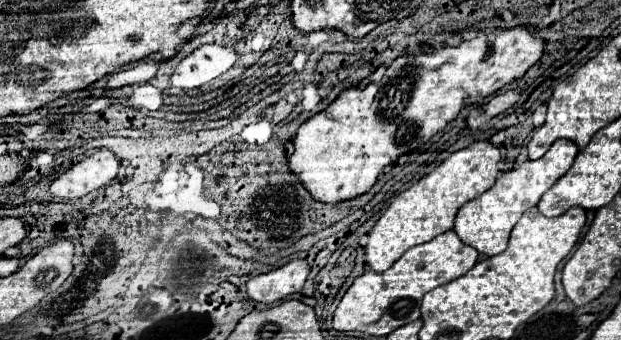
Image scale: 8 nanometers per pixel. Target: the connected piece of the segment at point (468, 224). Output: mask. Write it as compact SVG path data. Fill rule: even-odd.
M557 140L549 148L549 152L545 156L541 156L539 160L527 160L519 168L503 172L497 178L495 186L491 186L479 198L475 198L475 200L471 200L471 202L467 202L467 204L463 204L459 208L457 218L455 218L455 232L457 232L457 236L467 246L473 246L477 252L481 252L485 256L501 254L507 248L509 232L517 224L521 214L527 208L537 206L539 198L547 192L547 188L551 188L571 168L577 152L579 152L579 148L577 148L575 142L571 142L571 140Z

